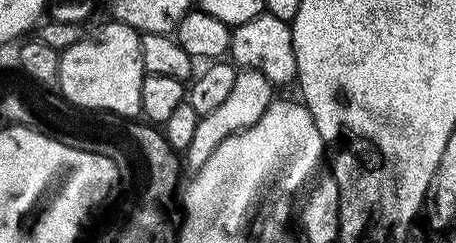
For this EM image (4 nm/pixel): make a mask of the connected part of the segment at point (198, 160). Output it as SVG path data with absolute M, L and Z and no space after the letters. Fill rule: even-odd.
M251 70L237 71L234 78L234 87L230 89L230 94L210 114L199 117L188 149L186 151L186 164L189 169L201 168L208 160L212 159L214 150L223 140L230 137L239 137L240 132L255 129L263 121L264 116L270 110L273 103L272 97L274 85L263 75L263 73ZM188 157L188 160L187 160Z

